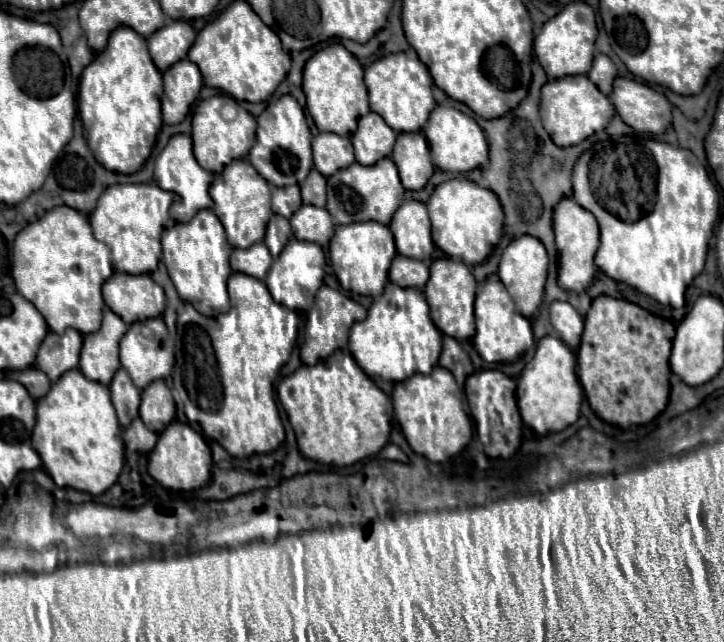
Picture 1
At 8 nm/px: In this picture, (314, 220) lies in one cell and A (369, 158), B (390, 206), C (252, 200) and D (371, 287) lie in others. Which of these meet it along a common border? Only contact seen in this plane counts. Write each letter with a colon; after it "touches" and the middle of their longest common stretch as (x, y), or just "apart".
A: apart
B: touches (330, 214)
C: apart
D: touches (331, 236)

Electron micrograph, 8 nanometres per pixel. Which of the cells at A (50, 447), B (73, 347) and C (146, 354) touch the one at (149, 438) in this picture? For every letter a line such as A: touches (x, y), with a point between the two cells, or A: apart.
A: touches (122, 440)
B: apart
C: apart

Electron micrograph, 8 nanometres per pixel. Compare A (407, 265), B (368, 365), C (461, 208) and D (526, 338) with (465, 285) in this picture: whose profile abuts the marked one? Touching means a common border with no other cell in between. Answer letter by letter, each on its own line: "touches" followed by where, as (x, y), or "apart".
A: touches (429, 276)
B: touches (429, 313)
C: touches (459, 260)
D: touches (473, 311)

